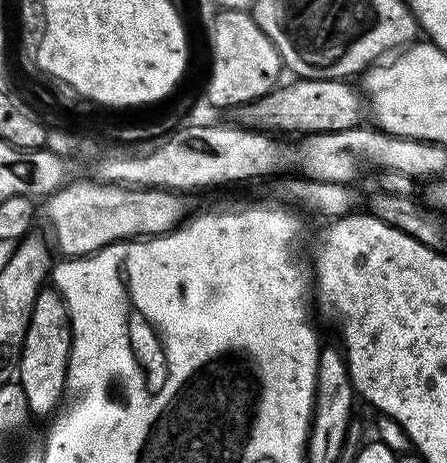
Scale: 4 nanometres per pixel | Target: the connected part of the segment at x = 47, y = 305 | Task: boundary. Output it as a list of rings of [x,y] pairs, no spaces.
[[[44,288],[40,290],[33,304],[33,316],[29,316],[29,328],[25,332],[25,344],[19,357],[17,384],[25,392],[25,400],[29,404],[32,415],[36,419],[50,419],[60,409],[67,393],[67,369],[71,359],[71,317],[67,305],[58,289]]]

